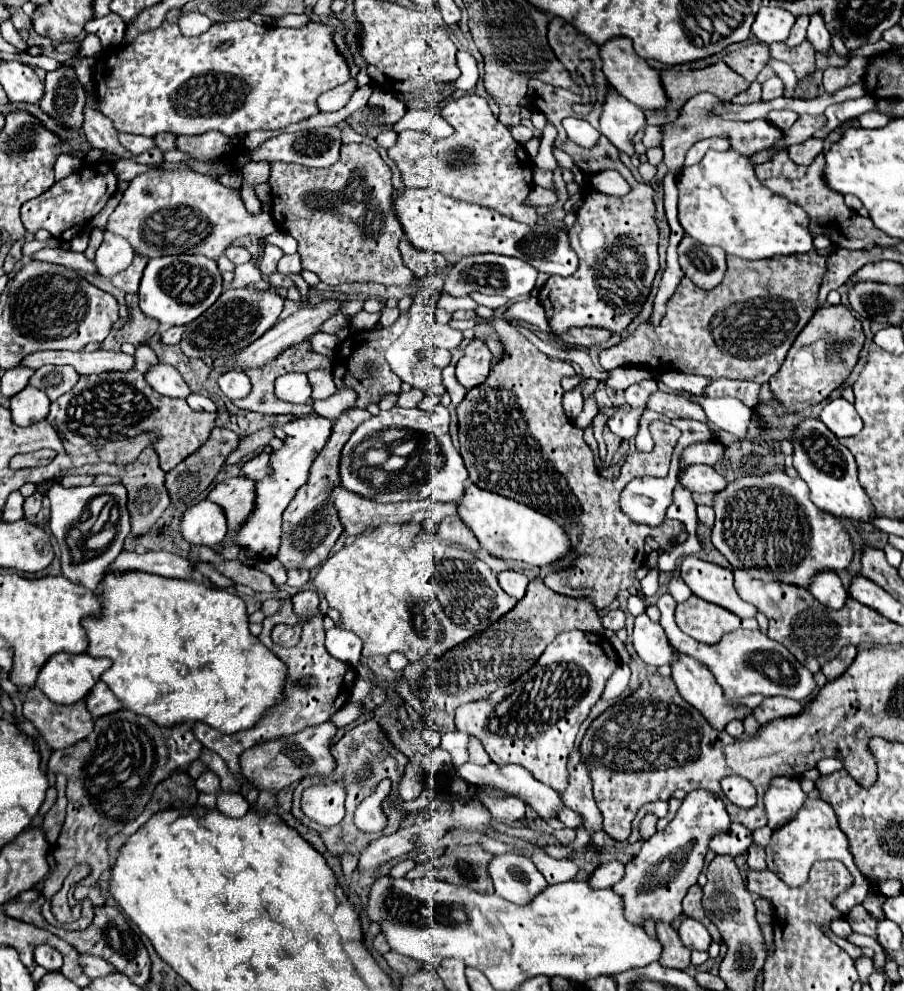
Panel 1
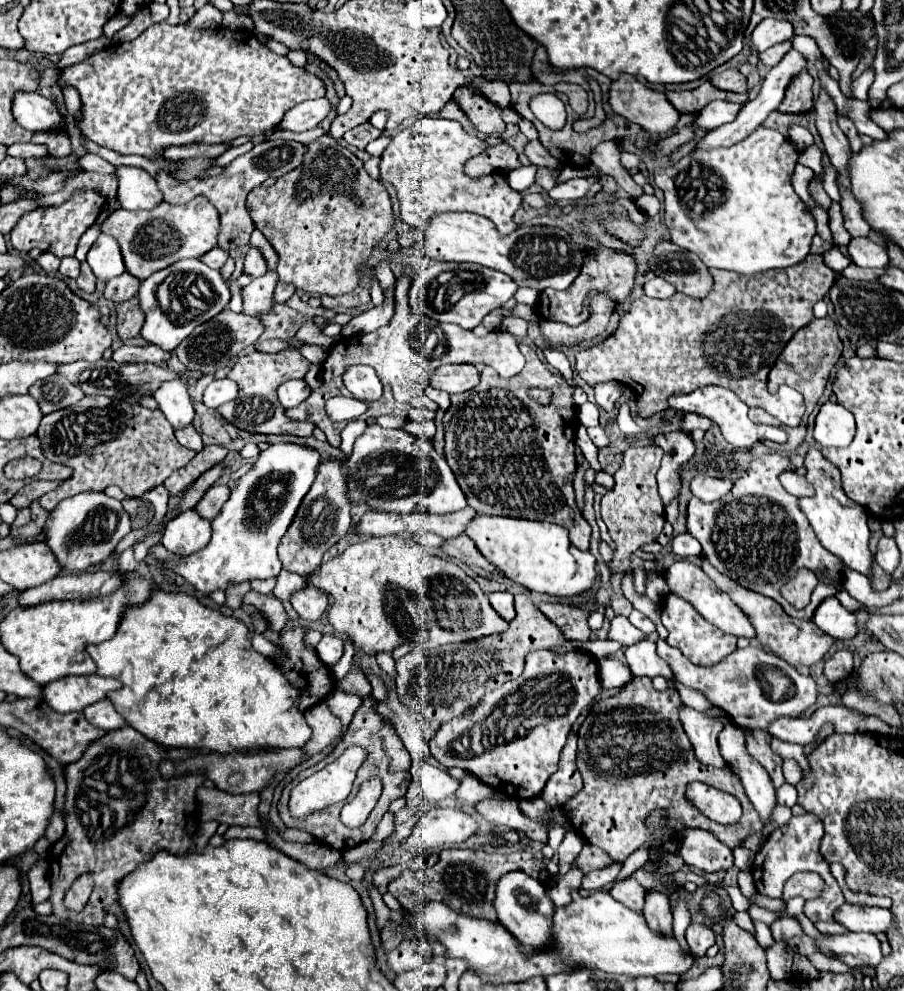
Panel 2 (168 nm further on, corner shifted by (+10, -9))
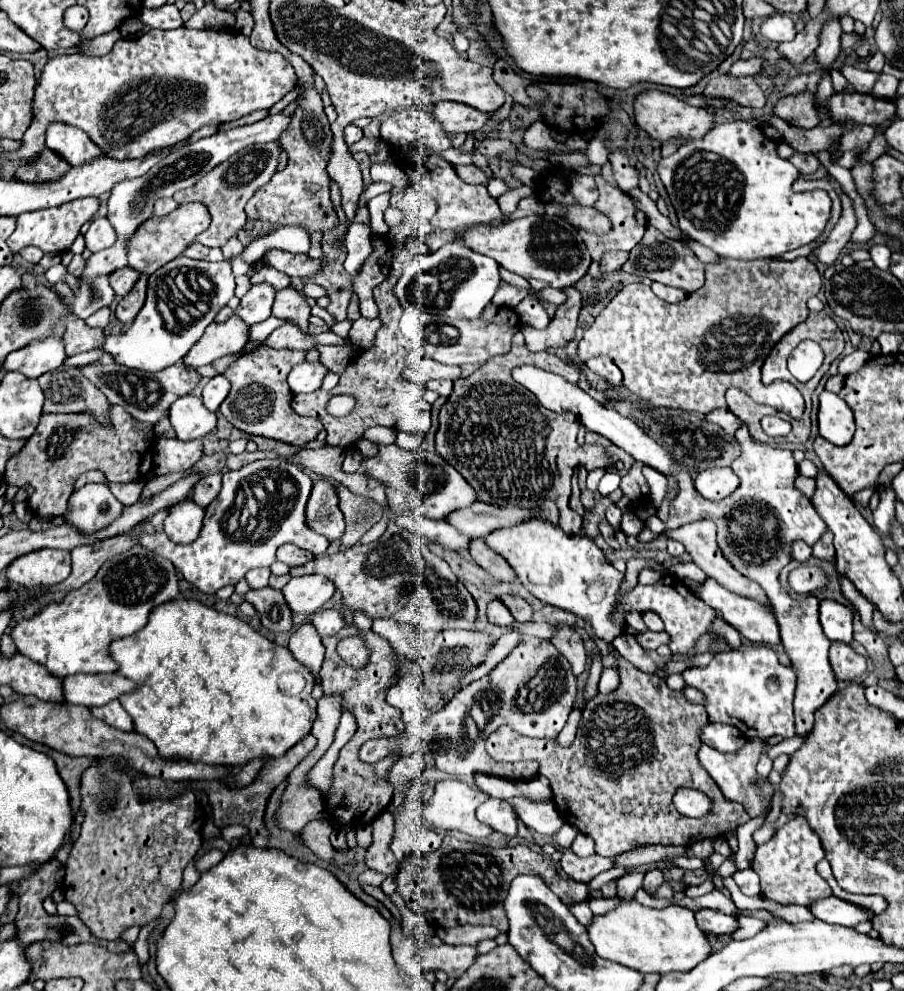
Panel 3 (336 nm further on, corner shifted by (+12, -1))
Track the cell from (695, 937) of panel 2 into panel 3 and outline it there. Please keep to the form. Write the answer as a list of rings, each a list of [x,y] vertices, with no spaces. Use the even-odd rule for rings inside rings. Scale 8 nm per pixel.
[[[700,910],[696,914],[696,922],[700,924],[700,928],[706,932],[706,934],[734,934],[738,930],[738,916],[734,914],[724,914],[724,912],[718,912],[718,910]]]

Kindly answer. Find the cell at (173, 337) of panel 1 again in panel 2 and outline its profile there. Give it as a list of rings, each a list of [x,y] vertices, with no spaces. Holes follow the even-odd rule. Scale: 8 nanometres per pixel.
[[[146,344],[146,346],[120,346],[112,358],[116,362],[166,362],[172,354],[166,354],[166,350],[158,350],[158,346],[154,344]]]

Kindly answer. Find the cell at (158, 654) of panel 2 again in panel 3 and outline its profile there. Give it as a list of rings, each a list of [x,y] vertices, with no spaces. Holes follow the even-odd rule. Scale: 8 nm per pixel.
[[[178,598],[158,606],[140,632],[112,642],[110,652],[120,664],[118,674],[136,682],[136,692],[124,694],[120,704],[132,716],[134,730],[152,740],[158,754],[166,760],[236,768],[254,758],[280,758],[310,734],[316,720],[316,700],[312,698],[314,676],[310,668],[306,668],[306,688],[302,694],[282,694],[278,690],[278,676],[282,672],[300,670],[304,674],[304,666],[292,658],[288,648],[266,640],[244,620],[194,600]]]

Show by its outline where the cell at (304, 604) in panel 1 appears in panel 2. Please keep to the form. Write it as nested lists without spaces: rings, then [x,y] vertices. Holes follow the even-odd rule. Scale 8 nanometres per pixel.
[[[312,586],[292,594],[290,602],[292,602],[294,610],[298,612],[298,616],[304,620],[318,620],[326,612],[326,606],[328,606],[326,594],[322,594],[320,590],[316,590]]]

